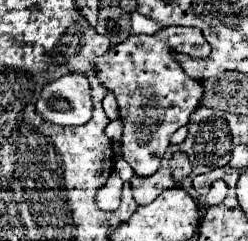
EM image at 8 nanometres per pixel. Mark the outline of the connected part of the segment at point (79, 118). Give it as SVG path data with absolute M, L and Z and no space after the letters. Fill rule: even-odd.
M65 74L57 80L51 80L51 84L45 84L41 90L41 96L37 100L35 112L59 126L79 126L89 122L93 104L91 104L91 90L89 80L85 74ZM51 94L59 94L71 102L71 112L53 112L47 106L47 100Z

